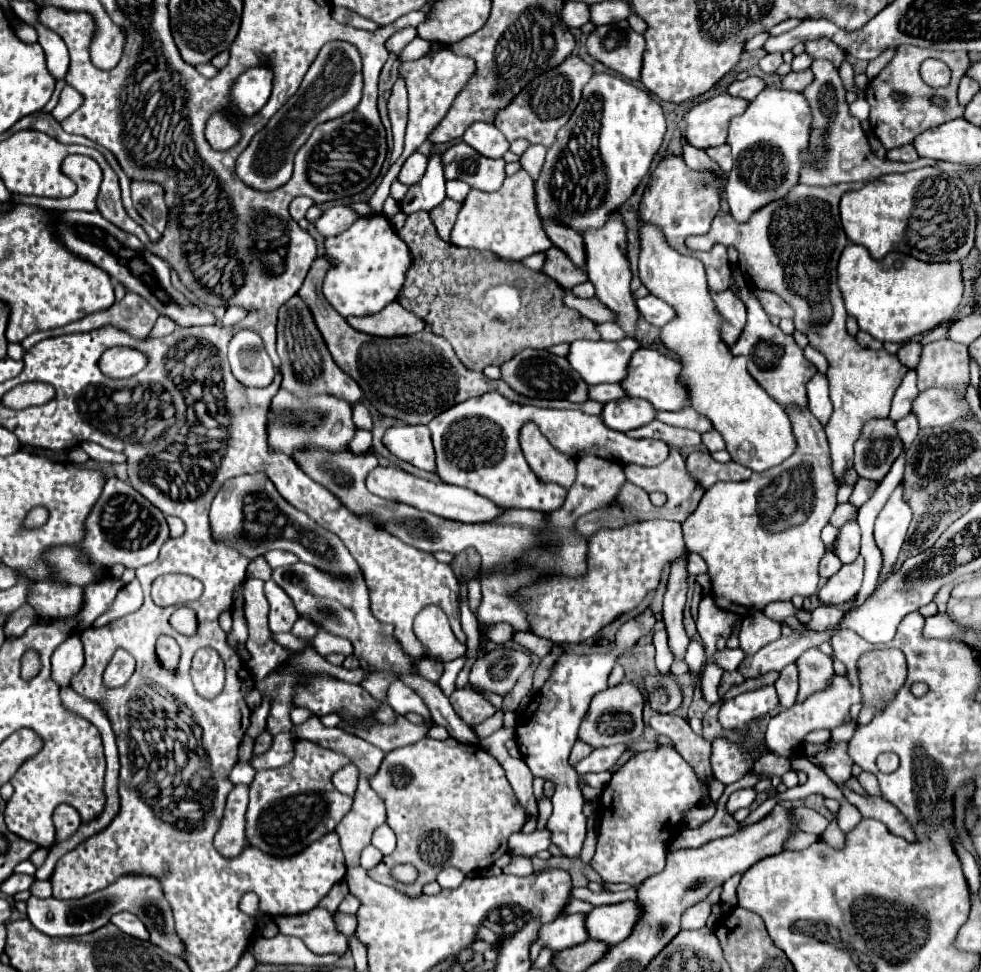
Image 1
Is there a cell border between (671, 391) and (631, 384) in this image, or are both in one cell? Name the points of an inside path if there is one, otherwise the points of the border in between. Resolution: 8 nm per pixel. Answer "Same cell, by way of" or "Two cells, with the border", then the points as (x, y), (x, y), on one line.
Same cell, by way of (651, 386)

